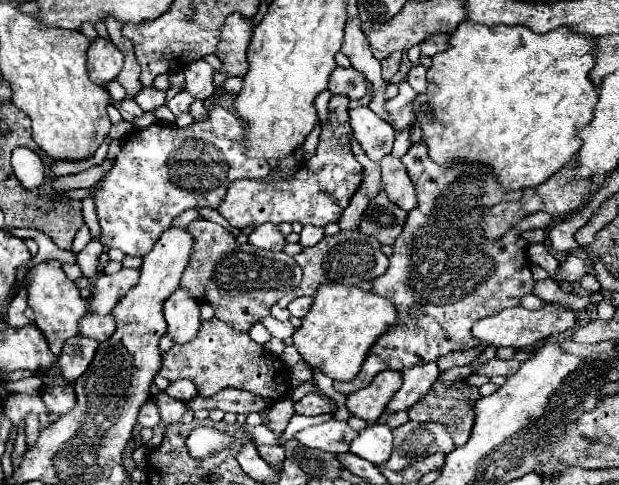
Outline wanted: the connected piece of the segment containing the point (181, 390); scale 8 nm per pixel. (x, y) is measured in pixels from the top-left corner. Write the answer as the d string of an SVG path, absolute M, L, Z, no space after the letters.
M177 379L177 381L171 381L169 387L165 389L167 395L175 397L175 399L181 399L181 401L187 401L191 397L197 395L197 389L195 385L189 381L189 379Z

